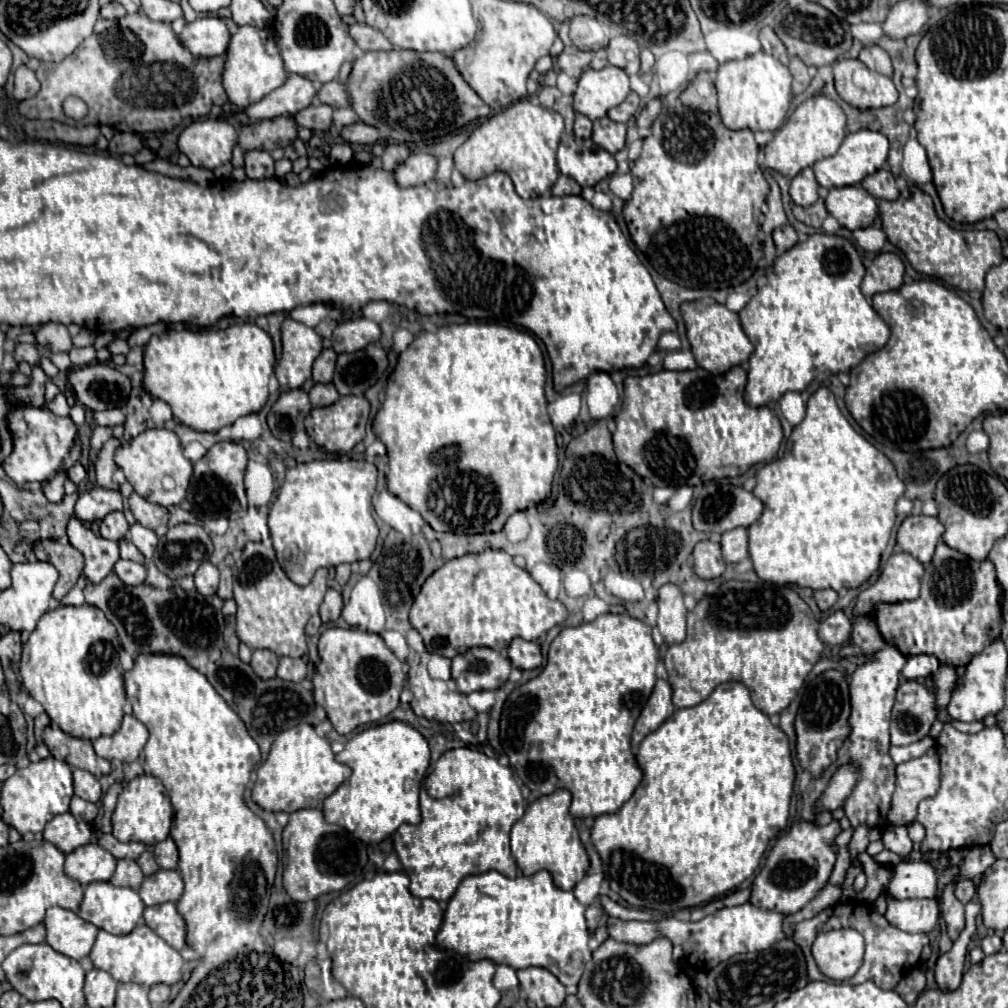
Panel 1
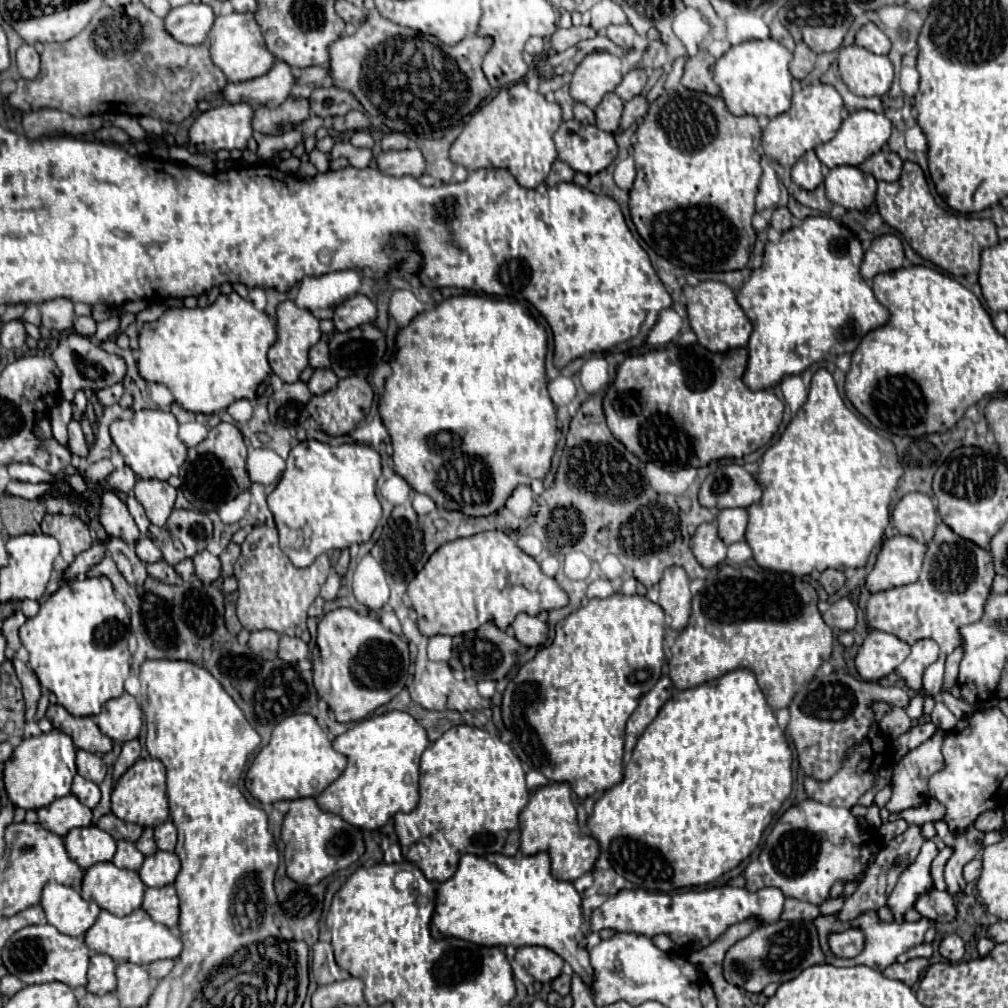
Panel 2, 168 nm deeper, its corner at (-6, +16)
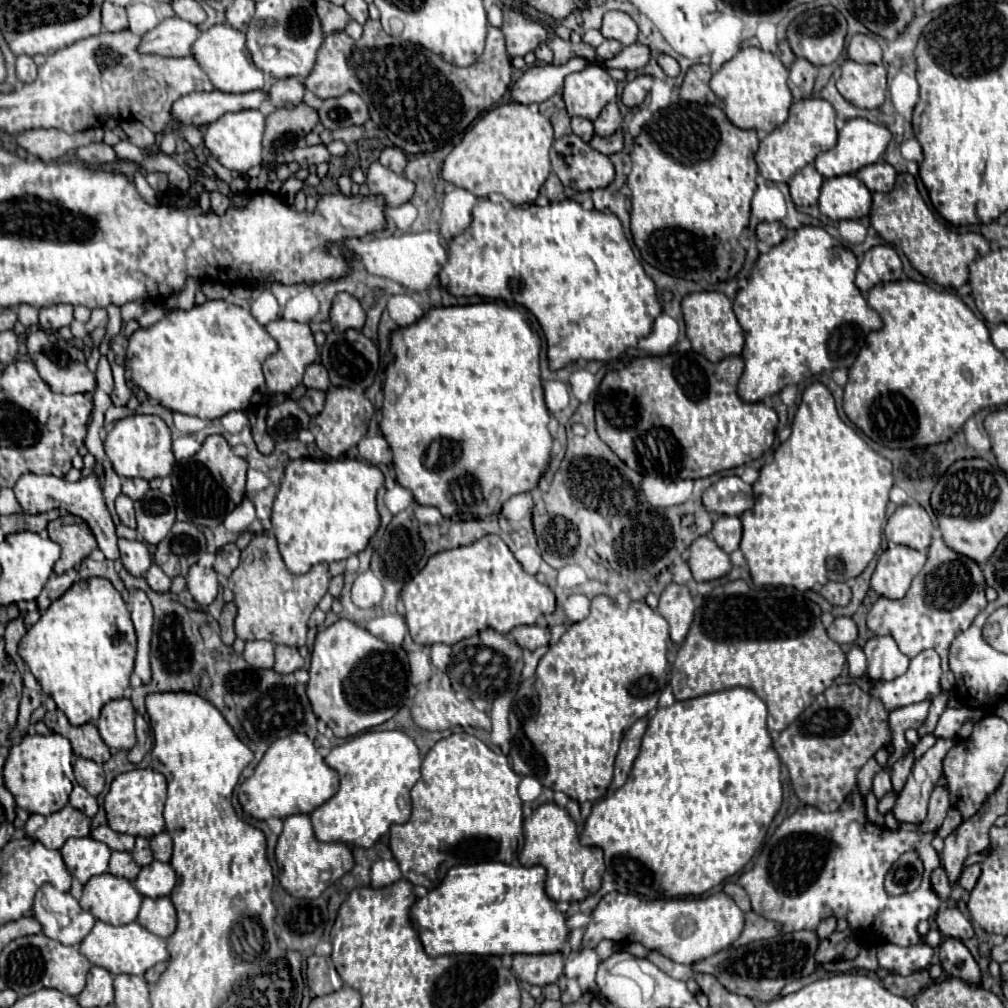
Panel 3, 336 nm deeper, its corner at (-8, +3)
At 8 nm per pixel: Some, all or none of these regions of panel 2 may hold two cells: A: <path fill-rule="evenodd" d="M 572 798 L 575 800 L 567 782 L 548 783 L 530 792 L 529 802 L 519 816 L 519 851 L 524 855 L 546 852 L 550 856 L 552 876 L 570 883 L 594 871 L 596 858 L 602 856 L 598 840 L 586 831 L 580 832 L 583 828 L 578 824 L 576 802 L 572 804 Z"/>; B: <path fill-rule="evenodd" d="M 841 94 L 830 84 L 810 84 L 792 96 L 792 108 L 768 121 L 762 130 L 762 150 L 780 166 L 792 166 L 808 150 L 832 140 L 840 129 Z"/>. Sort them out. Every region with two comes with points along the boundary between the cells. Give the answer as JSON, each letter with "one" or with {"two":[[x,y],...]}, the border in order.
{"A":"one","B":"one"}

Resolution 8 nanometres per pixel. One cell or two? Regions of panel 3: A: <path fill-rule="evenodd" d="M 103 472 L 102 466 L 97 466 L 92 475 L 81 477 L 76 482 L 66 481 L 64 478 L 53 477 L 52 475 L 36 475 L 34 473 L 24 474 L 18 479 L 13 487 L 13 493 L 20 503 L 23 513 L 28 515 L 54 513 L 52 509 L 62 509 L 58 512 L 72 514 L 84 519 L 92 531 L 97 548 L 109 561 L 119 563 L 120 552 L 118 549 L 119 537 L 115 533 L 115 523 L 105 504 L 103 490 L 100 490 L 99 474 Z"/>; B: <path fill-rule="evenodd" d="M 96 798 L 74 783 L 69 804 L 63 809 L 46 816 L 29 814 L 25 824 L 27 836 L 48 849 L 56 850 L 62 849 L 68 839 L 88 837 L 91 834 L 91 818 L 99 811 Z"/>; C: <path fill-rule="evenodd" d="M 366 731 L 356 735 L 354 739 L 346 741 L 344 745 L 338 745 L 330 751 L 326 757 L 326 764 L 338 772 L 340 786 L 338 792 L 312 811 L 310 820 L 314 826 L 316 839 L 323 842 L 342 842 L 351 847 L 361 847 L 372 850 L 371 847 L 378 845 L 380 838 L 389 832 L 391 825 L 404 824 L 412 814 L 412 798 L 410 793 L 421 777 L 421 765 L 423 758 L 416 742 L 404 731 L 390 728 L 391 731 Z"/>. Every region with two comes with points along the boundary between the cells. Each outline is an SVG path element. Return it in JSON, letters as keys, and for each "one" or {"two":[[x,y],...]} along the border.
{"A":"one","B":{"two":[[68,804],[79,810],[90,818]]},"C":"one"}

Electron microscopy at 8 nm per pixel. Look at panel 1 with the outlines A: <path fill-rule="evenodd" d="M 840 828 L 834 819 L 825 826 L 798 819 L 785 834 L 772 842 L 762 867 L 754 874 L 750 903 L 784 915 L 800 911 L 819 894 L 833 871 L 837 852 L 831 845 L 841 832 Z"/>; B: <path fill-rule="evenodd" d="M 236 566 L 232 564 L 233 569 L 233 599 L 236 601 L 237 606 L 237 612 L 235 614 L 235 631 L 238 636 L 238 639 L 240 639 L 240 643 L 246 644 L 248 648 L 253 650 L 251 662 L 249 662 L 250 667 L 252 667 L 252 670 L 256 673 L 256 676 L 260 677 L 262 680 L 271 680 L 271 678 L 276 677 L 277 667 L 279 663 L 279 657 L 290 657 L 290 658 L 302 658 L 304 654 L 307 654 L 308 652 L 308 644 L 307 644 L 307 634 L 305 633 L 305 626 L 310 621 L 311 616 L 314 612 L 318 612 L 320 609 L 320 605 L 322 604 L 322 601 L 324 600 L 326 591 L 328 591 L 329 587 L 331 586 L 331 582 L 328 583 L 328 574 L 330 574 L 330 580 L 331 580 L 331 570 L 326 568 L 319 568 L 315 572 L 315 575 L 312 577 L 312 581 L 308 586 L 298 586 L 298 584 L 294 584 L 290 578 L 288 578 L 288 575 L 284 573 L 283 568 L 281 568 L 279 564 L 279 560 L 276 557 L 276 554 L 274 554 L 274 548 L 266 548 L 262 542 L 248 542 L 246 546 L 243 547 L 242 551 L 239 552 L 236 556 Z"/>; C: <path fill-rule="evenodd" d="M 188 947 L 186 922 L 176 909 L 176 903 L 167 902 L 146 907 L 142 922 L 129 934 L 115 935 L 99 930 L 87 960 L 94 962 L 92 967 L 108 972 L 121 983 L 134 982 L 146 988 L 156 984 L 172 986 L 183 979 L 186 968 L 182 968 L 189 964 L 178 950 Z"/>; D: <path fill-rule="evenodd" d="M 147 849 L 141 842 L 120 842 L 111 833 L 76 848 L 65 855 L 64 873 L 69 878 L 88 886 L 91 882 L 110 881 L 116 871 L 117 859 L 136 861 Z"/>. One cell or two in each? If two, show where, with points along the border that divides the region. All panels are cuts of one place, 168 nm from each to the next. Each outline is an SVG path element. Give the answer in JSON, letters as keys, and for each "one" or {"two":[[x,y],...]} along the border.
{"A":"one","B":{"two":[[253,650],[258,648],[270,649],[279,656]]},"C":{"two":[[142,922],[146,923],[177,950]]},"D":{"two":[[94,841],[104,847],[116,859]]}}

